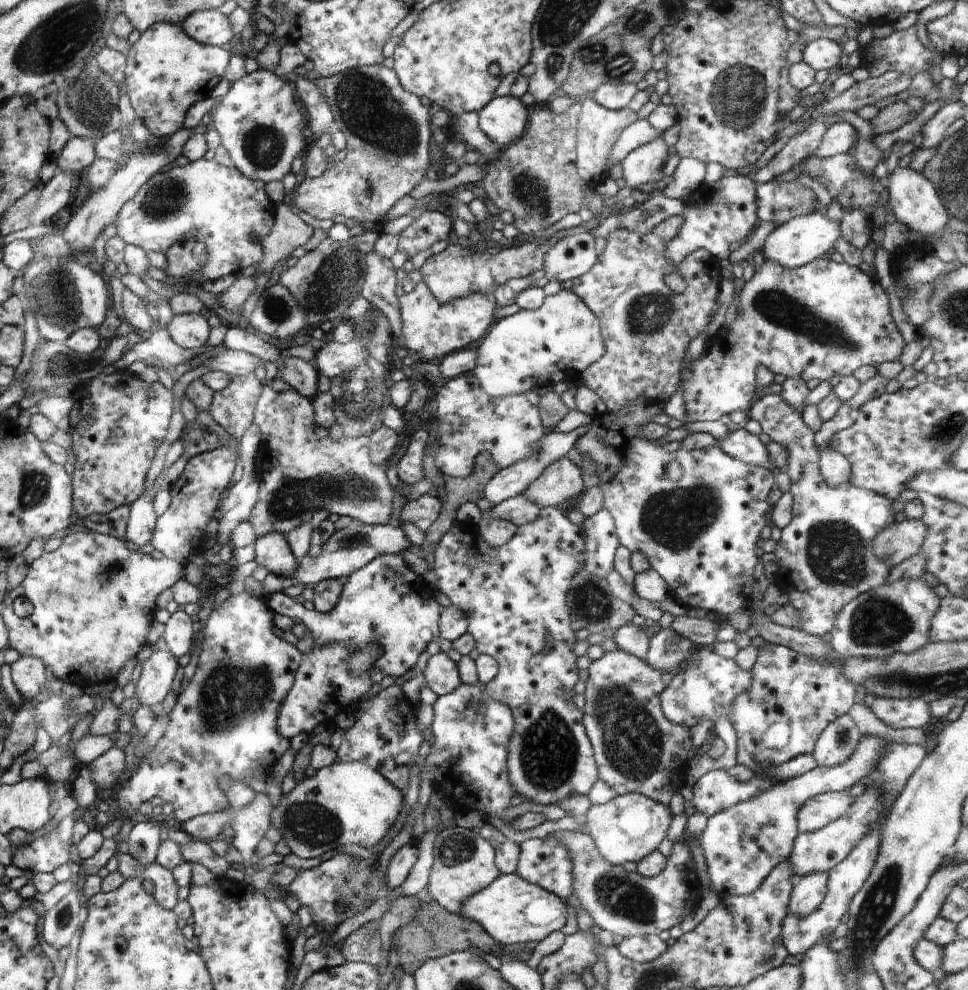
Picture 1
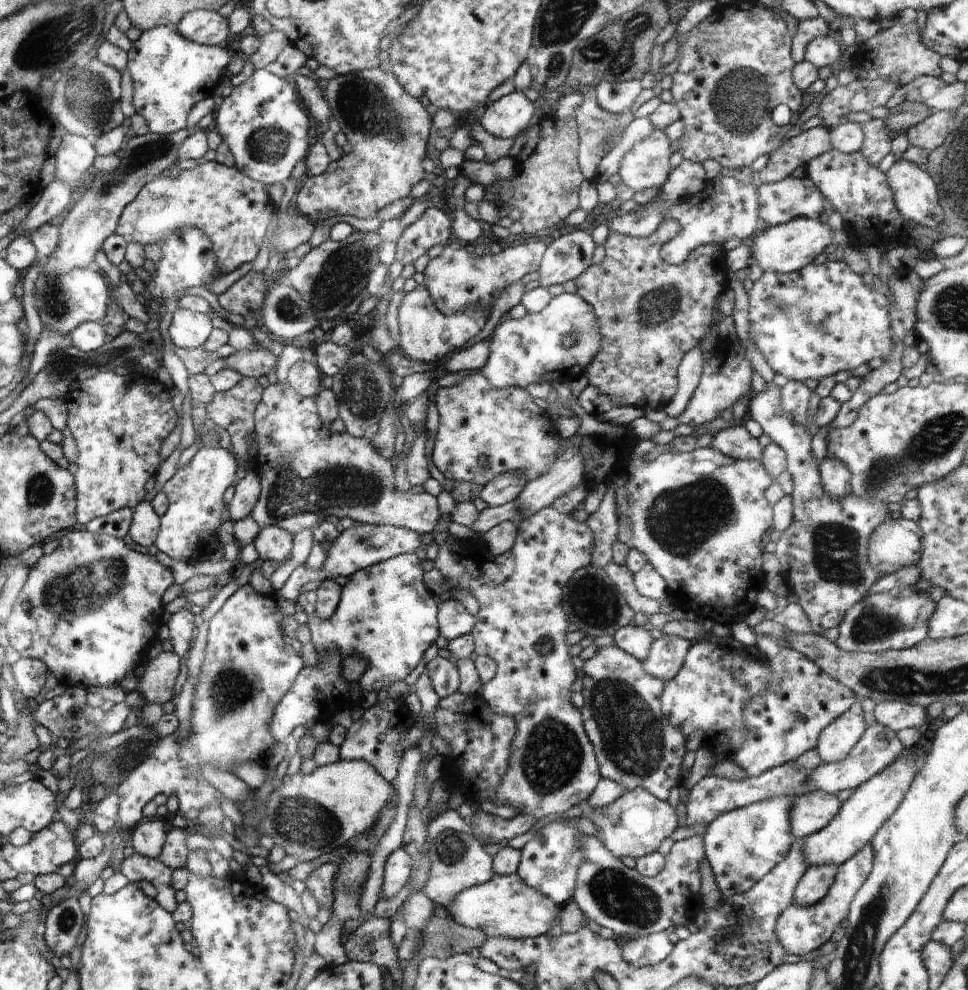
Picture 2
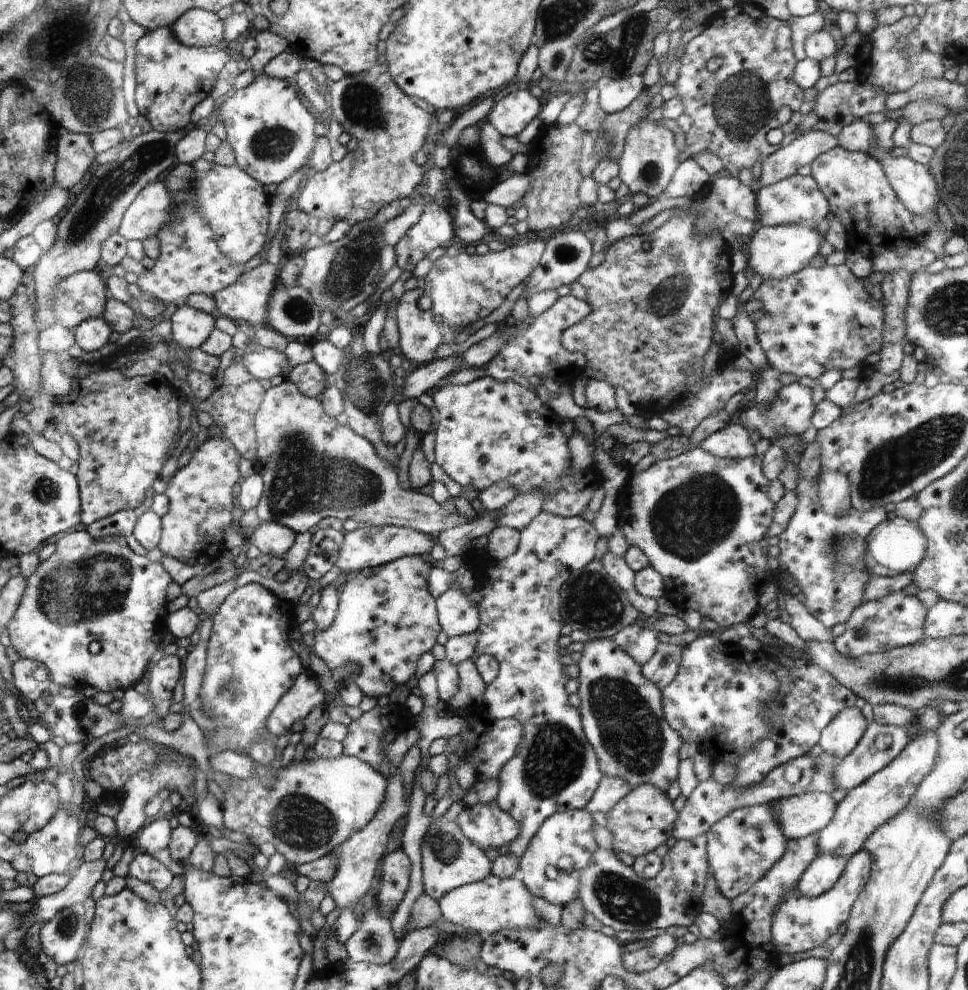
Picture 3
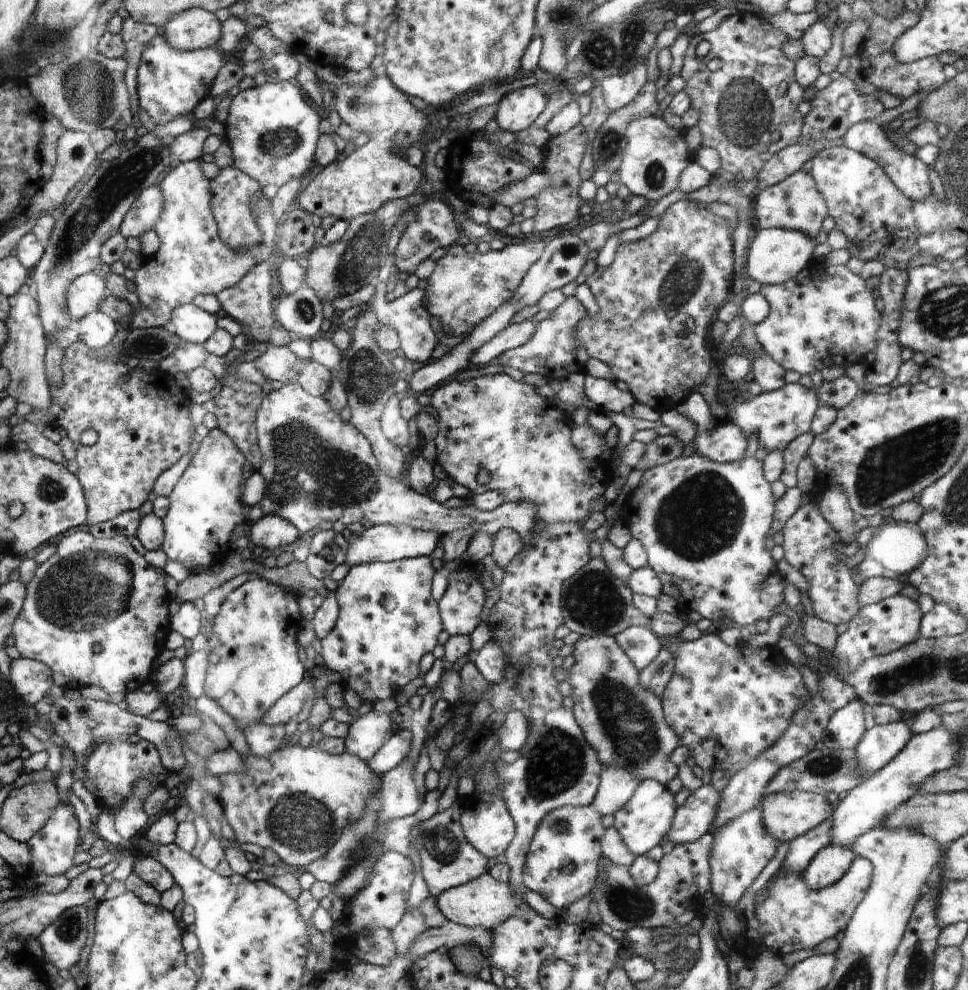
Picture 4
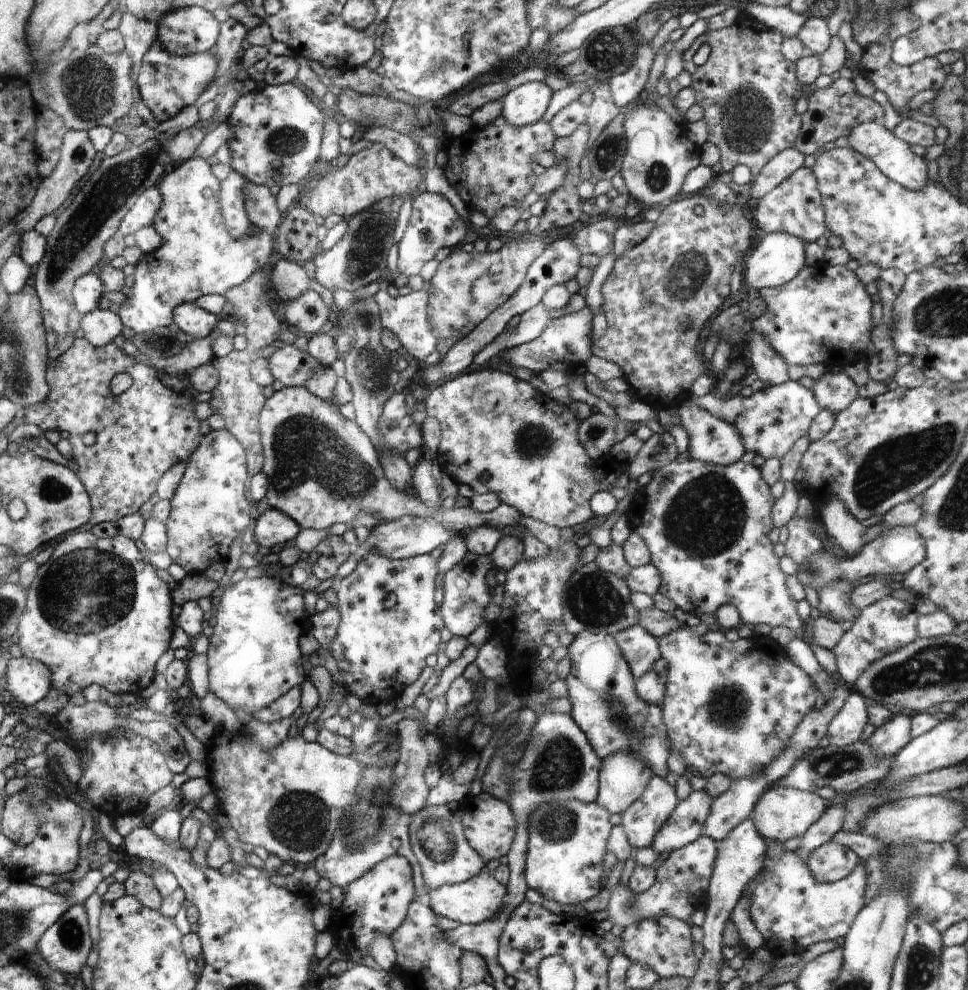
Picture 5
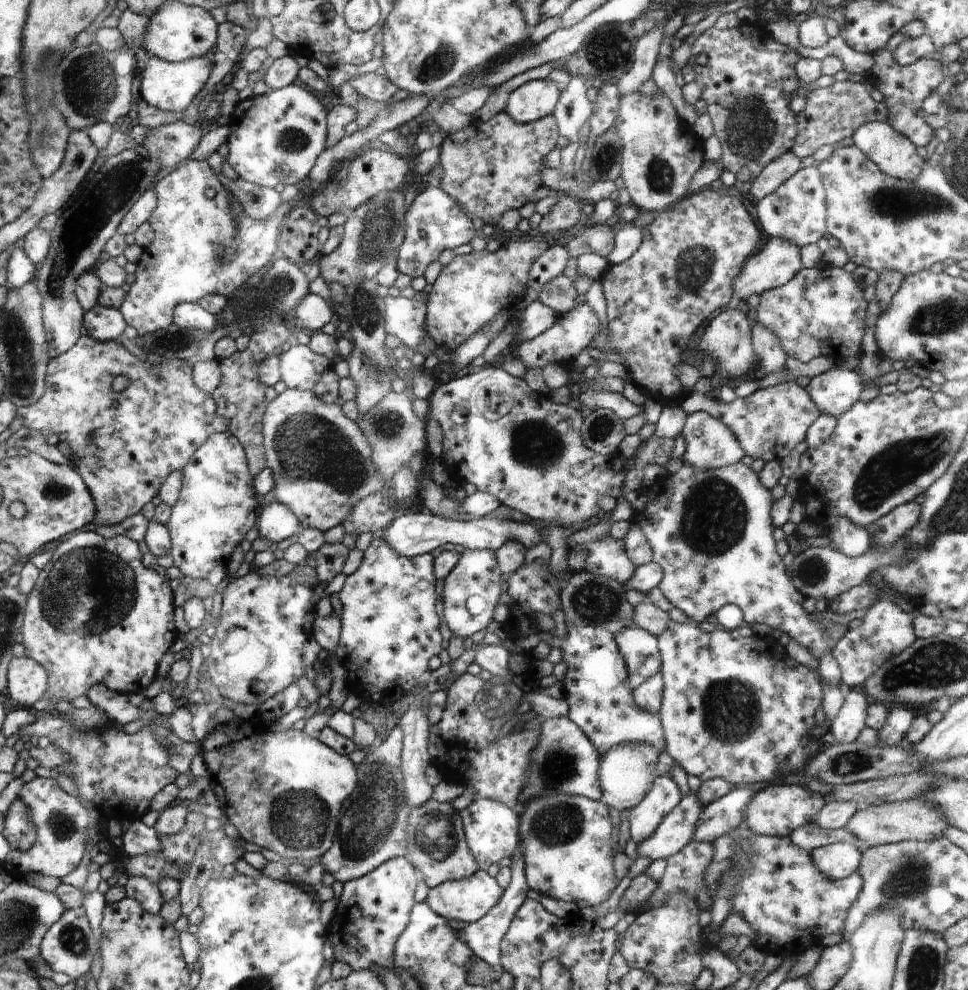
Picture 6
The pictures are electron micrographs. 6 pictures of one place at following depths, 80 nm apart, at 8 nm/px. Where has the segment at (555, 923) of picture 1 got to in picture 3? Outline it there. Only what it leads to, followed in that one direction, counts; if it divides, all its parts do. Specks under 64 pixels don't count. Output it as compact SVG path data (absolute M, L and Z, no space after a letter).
M492 873L486 875L482 880L474 881L464 886L448 891L440 900L439 905L443 920L454 923L460 929L476 931L483 935L489 935L502 929L527 929L537 927L537 922L542 919L532 907L532 893L526 888L523 882L516 876L509 879L501 879Z

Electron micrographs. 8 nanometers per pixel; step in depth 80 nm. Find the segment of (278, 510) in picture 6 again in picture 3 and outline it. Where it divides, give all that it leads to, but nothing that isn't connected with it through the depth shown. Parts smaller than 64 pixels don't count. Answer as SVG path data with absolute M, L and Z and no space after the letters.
M261 522L247 540L247 544L256 546L264 555L276 557L284 556L291 550L296 539L297 533L278 522Z

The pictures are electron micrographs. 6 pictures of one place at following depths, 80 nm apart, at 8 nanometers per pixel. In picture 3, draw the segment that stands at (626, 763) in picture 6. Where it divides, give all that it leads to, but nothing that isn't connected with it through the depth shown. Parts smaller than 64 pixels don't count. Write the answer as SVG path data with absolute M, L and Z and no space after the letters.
M602 775L601 781L594 791L590 802L585 806L587 811L608 814L619 800L622 800L632 790L622 777Z

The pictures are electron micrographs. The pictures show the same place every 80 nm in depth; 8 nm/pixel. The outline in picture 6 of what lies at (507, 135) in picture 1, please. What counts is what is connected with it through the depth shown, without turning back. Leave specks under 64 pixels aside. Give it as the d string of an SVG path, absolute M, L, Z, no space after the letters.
M529 81L510 93L505 111L516 122L534 122L553 114L560 95L554 81Z

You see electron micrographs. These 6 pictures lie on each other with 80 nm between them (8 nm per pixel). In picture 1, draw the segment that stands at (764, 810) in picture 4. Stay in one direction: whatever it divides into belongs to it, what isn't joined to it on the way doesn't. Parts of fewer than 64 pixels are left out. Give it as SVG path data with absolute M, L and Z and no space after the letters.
M850 789L843 792L831 791L810 798L798 812L798 833L816 832L838 820L848 812L856 800Z

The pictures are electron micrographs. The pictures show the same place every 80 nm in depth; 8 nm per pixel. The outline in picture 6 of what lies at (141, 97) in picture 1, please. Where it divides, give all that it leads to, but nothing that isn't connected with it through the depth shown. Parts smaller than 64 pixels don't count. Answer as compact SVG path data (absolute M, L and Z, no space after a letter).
M143 53L138 88L142 90L142 99L153 107L166 112L185 112L190 102L194 100L194 96L201 92L204 84L207 84L210 73L212 73L212 64L205 58L172 62Z

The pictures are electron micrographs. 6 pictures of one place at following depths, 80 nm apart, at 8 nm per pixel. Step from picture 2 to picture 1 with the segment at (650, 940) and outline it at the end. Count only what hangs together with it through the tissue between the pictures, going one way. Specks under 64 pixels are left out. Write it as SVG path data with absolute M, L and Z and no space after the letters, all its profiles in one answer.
M646 934L622 938L617 948L625 958L642 963L658 958L664 950L668 949L668 945L658 935Z

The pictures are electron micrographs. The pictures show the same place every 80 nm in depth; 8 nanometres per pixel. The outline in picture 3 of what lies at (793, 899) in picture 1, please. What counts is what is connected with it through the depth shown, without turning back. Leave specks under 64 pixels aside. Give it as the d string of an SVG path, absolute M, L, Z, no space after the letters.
M819 854L800 877L796 889L810 898L830 890L845 872L848 861L848 857L839 854Z

